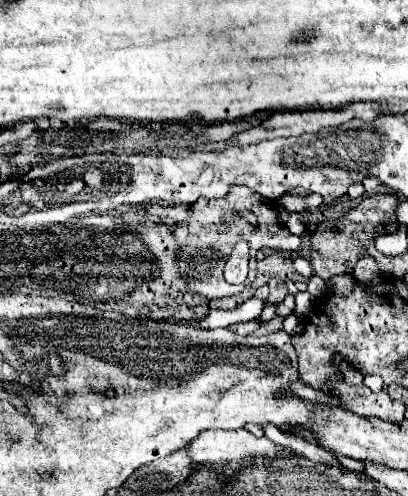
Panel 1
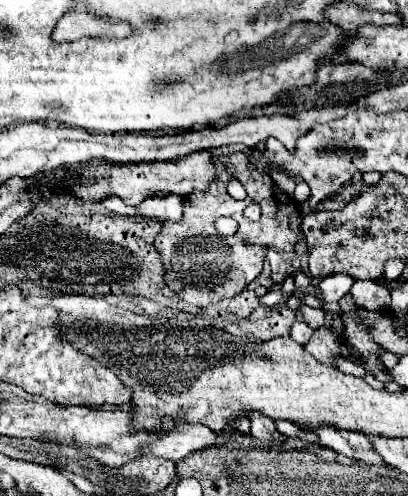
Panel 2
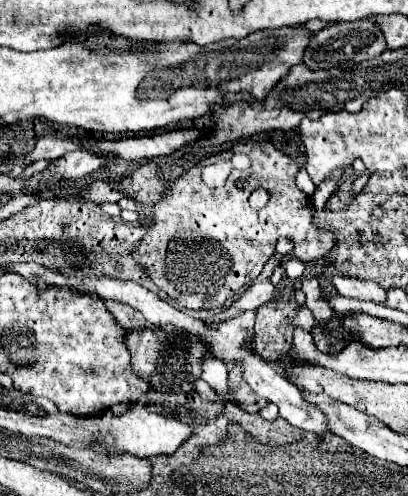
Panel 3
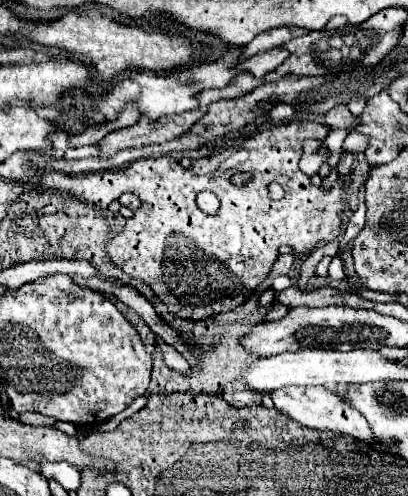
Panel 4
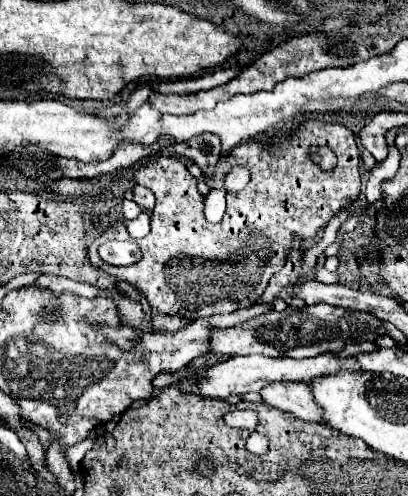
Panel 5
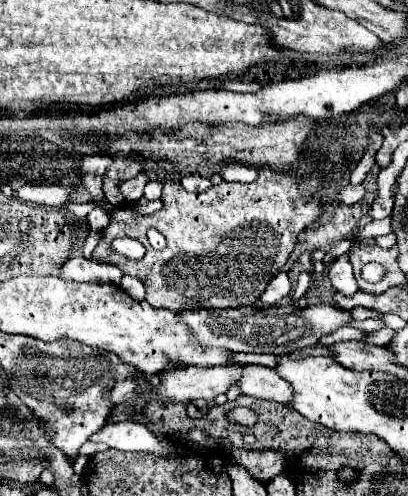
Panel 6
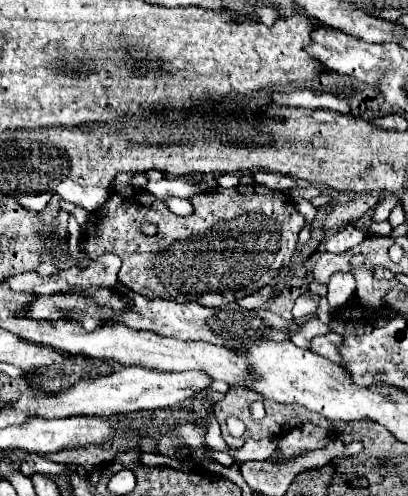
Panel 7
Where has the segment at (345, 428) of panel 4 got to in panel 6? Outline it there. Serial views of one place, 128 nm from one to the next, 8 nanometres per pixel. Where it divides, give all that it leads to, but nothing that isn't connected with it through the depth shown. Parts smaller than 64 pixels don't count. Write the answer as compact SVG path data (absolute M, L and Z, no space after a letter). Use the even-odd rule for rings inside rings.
M248 366L244 368L244 376L240 378L238 388L252 398L260 400L272 400L280 404L292 404L294 390L292 386L276 374L276 370L264 368L264 366Z

